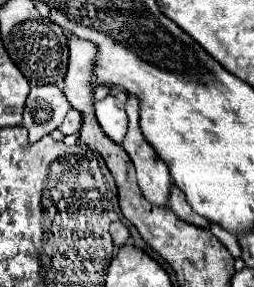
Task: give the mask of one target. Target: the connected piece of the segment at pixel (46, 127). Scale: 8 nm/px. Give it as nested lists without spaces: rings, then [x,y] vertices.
[[[56,83],[32,87],[26,99],[24,121],[22,121],[22,125],[30,133],[30,143],[36,143],[44,135],[58,129],[68,111],[70,103]]]

